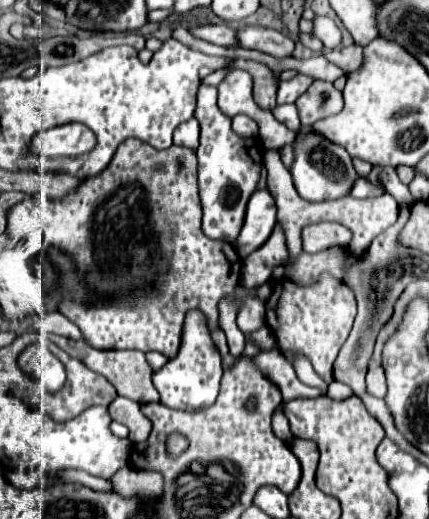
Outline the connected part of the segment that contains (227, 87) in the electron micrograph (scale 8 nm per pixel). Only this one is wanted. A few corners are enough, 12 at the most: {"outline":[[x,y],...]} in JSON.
{"outline":[[234,70],[218,86],[220,110],[248,114],[260,124],[266,110],[252,100],[252,74]]}

